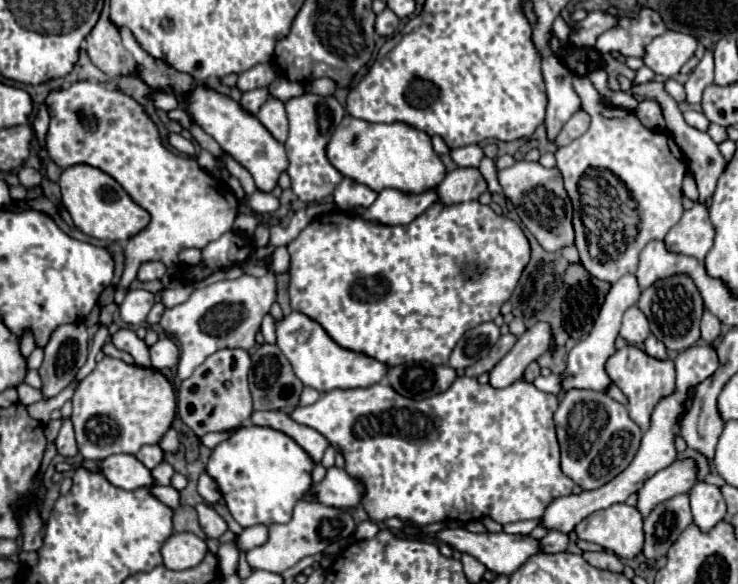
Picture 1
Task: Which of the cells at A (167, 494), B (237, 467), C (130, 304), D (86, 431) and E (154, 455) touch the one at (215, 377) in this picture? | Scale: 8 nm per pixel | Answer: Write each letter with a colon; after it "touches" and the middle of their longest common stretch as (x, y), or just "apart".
A: apart
B: touches (241, 425)
C: apart
D: touches (176, 402)
E: apart

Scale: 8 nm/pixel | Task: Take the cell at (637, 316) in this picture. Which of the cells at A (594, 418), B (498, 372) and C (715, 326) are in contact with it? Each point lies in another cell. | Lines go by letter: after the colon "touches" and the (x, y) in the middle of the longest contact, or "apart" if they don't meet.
A: apart
B: apart
C: apart

